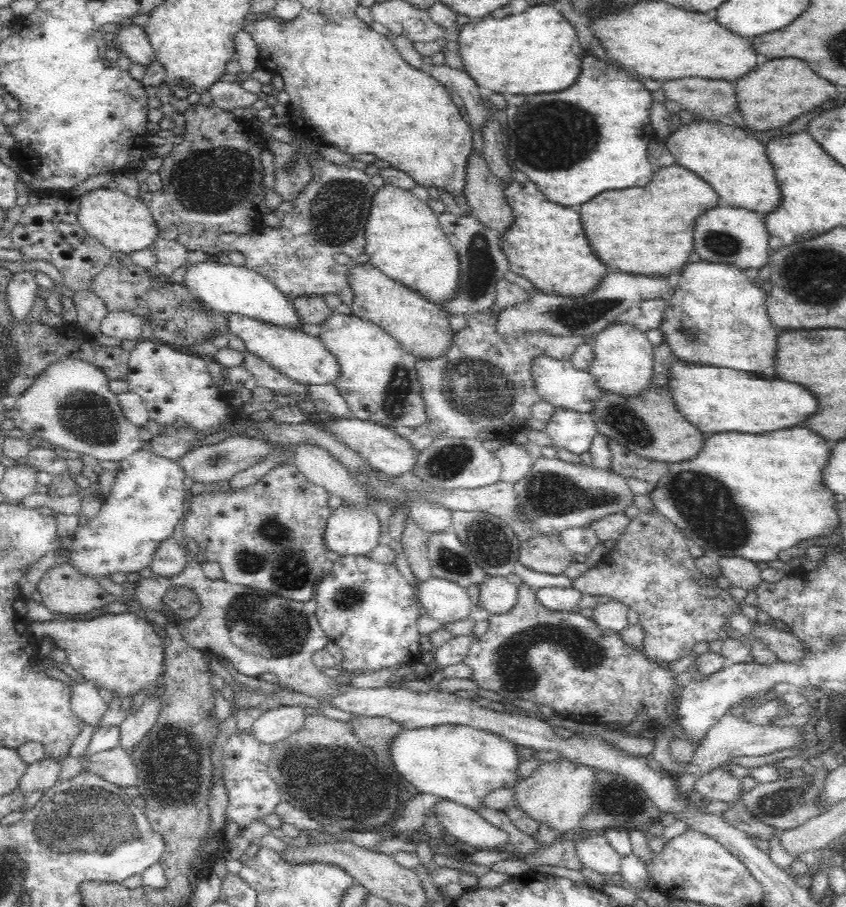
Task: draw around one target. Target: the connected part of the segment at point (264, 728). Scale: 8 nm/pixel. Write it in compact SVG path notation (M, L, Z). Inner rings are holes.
M280 706L266 710L254 722L252 735L256 741L266 744L278 743L300 732L306 724L305 709L298 706Z

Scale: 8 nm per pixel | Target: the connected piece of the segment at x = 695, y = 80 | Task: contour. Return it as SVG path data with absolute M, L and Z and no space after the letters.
M684 76L660 83L666 98L690 110L698 121L715 122L725 116L737 117L734 84L729 80Z

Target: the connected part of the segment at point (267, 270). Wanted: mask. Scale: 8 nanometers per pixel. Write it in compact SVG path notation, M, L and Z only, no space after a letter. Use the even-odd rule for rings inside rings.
M297 131L294 138L288 145L296 151L302 153L308 161L308 167L312 171L312 178L302 186L301 192L293 198L290 213L276 227L263 226L260 230L249 234L223 233L219 236L219 246L221 251L242 252L246 258L245 268L260 274L268 280L276 289L286 295L288 300L293 301L297 296L314 294L336 294L344 304L351 306L352 289L349 286L348 272L358 265L358 257L365 252L365 227L369 220L372 200L377 192L377 186L372 183L371 176L366 171L352 167L350 164L333 163L324 158L318 152L320 142L307 139L303 144L304 137Z

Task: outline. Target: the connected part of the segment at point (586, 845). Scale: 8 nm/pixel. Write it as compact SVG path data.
M602 834L576 837L575 849L585 868L600 874L616 874L620 870L620 858Z

